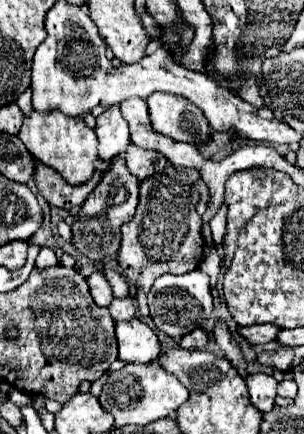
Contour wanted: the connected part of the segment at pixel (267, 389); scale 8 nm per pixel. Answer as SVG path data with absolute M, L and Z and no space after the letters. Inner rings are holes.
M258 372L258 374L248 374L246 378L248 392L252 404L260 412L270 412L274 408L274 398L276 398L276 380L270 374Z

